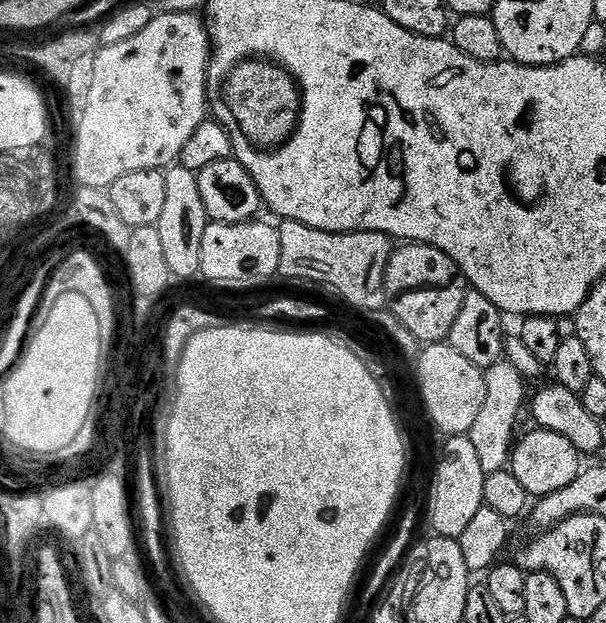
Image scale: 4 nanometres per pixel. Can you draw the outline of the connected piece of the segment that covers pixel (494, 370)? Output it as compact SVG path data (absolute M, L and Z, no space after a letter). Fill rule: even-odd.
M501 358L500 361L483 371L486 382L486 396L483 398L482 408L475 418L474 424L468 435L471 438L474 450L478 455L478 462L482 465L485 475L496 473L498 470L509 465L511 451L514 446L516 435L516 414L519 412L523 402L525 405L526 381L508 360Z

